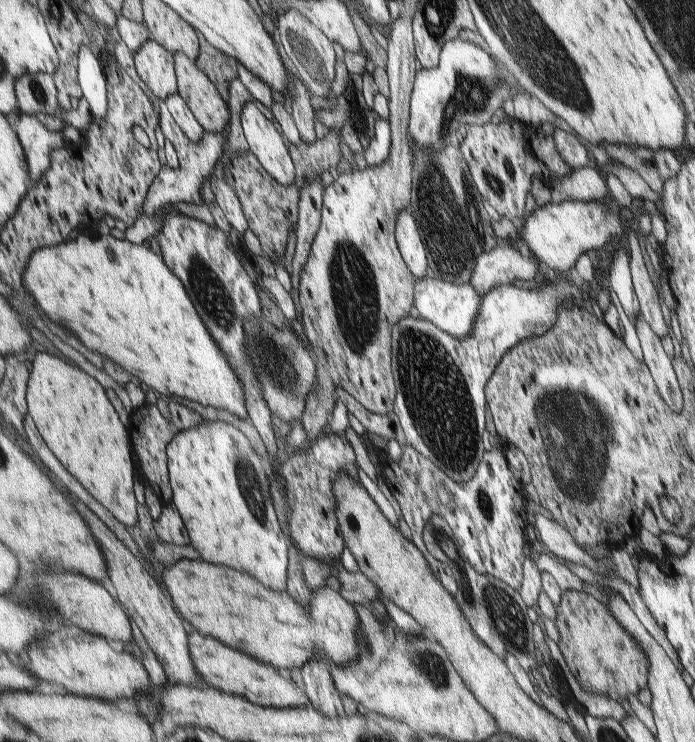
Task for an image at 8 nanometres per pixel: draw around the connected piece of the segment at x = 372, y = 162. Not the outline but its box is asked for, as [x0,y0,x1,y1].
[363,117,392,168]

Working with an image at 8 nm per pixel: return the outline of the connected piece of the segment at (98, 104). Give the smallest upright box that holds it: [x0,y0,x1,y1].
[80,44,110,118]

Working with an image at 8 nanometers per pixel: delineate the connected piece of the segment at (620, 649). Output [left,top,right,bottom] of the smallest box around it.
[555,590,649,707]

